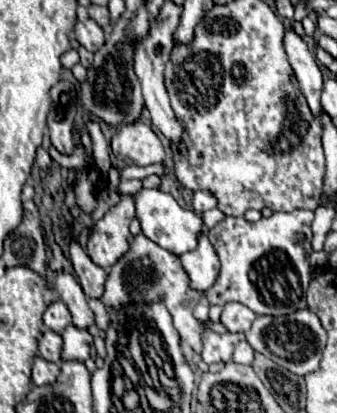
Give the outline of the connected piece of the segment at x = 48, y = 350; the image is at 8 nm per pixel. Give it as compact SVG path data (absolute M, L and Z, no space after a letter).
M46 330L40 338L40 356L48 362L60 364L60 352L62 352L62 338L60 334Z

